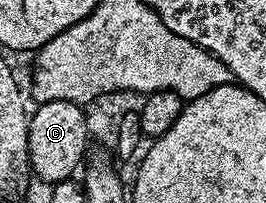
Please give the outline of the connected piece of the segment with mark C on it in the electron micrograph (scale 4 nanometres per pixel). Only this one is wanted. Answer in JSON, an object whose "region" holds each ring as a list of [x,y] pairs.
{"region":[[[54,100],[38,105],[30,113],[27,122],[27,145],[32,173],[38,179],[40,176],[47,186],[72,179],[83,160],[83,155],[87,152],[87,128],[88,113],[78,104]]]}

